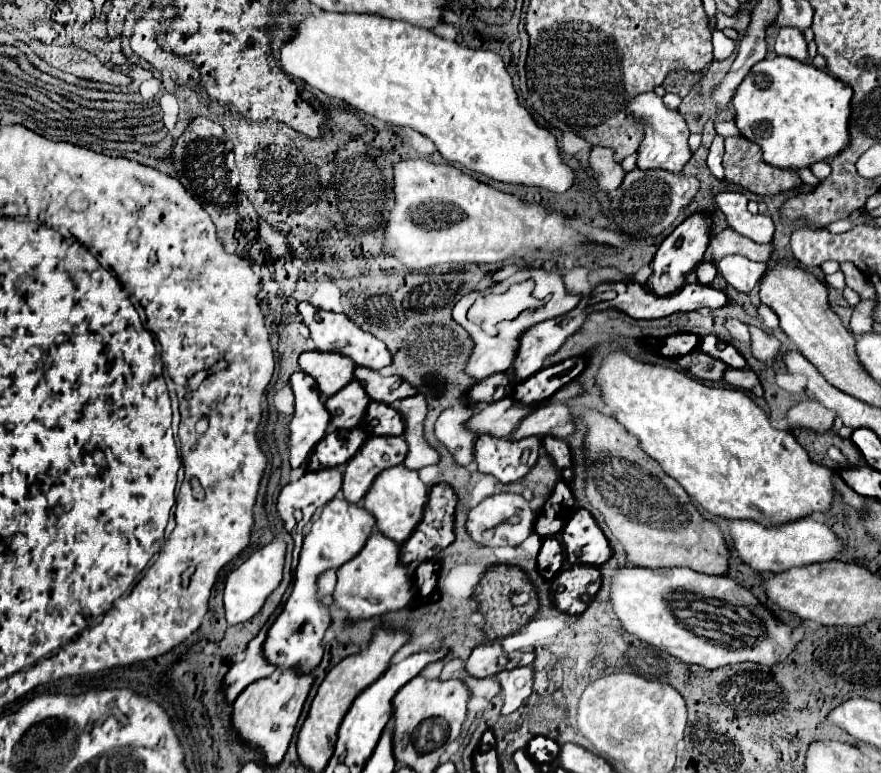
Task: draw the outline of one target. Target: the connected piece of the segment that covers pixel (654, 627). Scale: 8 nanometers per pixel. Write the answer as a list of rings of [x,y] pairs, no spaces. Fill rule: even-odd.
[[[625,565],[619,567],[611,581],[611,605],[623,629],[637,635],[641,641],[667,651],[669,655],[681,659],[683,663],[695,663],[707,669],[717,669],[733,663],[753,661],[761,665],[775,665],[783,661],[795,647],[791,639],[791,627],[781,625],[769,609],[765,609],[757,597],[737,585],[731,577],[717,577],[717,575],[701,575],[687,567],[673,567],[673,569],[645,569]]]

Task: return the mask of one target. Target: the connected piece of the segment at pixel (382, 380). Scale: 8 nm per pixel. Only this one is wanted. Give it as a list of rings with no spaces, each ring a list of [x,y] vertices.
[[[365,367],[355,369],[355,379],[369,393],[369,397],[377,403],[391,405],[393,401],[399,401],[399,399],[405,399],[405,397],[411,397],[417,393],[405,379],[401,379],[397,375],[381,377],[377,371],[371,371]]]

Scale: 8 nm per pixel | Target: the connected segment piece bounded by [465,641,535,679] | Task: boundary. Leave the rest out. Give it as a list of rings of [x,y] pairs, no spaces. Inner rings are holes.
[[[495,641],[495,643],[485,643],[473,649],[473,653],[469,655],[469,659],[465,661],[465,669],[471,677],[491,677],[497,675],[505,669],[515,669],[515,667],[523,667],[529,665],[535,659],[533,653],[521,653],[521,651],[513,651],[507,653],[503,651],[503,647]]]

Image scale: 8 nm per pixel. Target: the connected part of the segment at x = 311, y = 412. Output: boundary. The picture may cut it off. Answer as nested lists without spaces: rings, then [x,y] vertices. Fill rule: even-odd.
[[[297,371],[289,379],[295,395],[295,413],[289,421],[289,453],[291,467],[303,467],[309,461],[313,447],[325,437],[329,425],[329,413],[319,397],[317,383]]]

